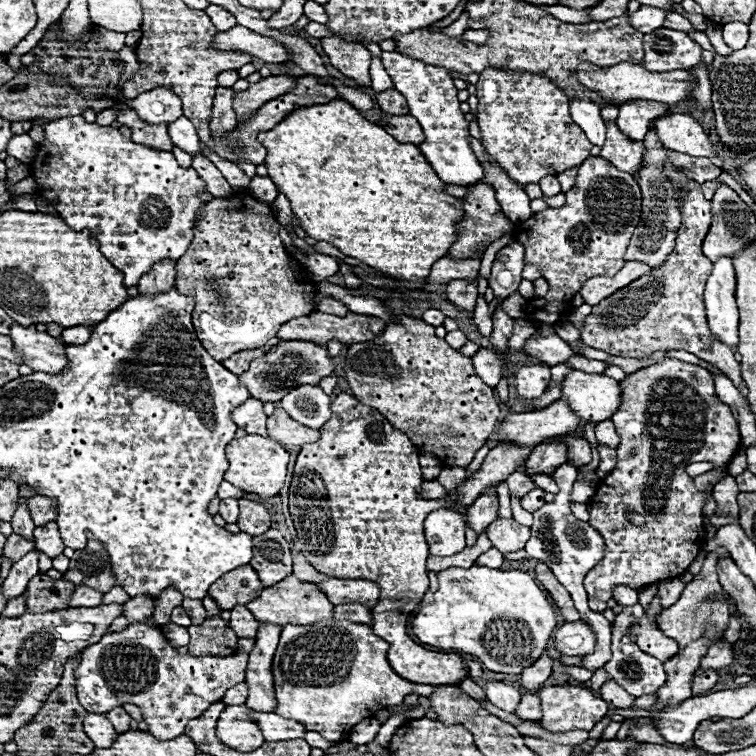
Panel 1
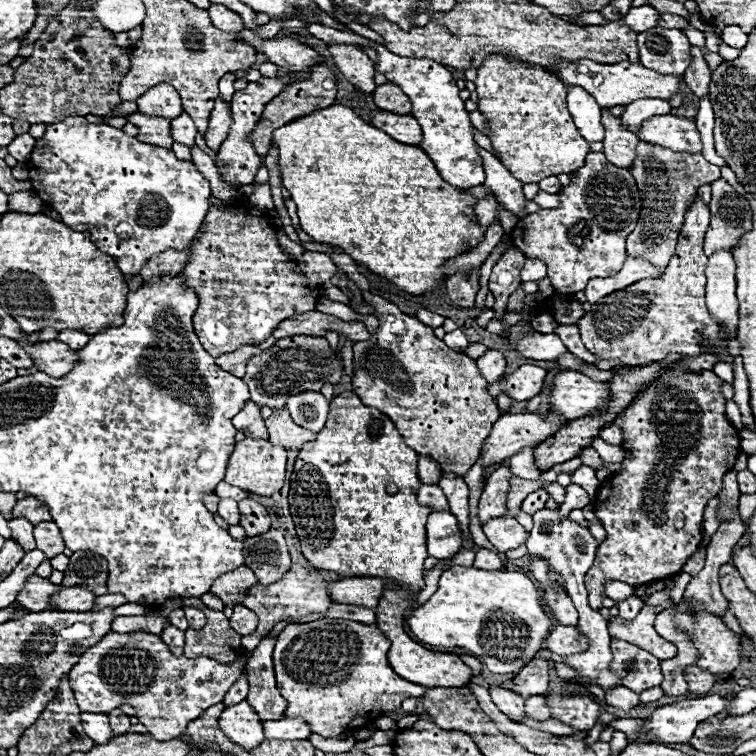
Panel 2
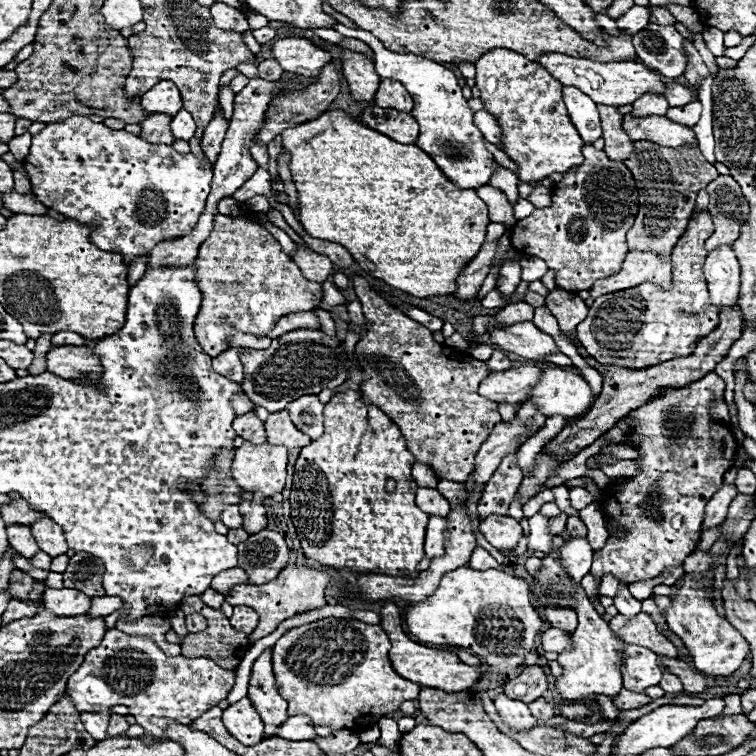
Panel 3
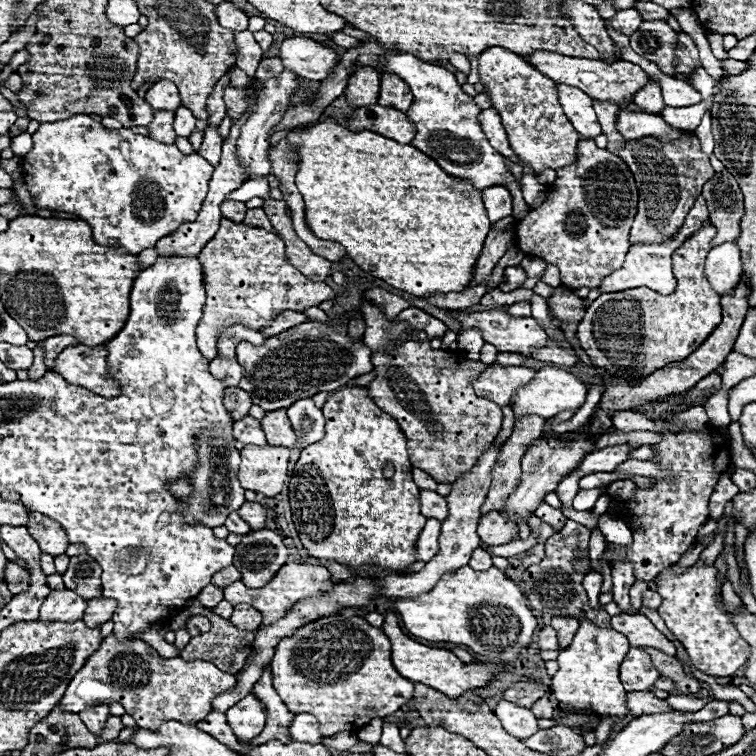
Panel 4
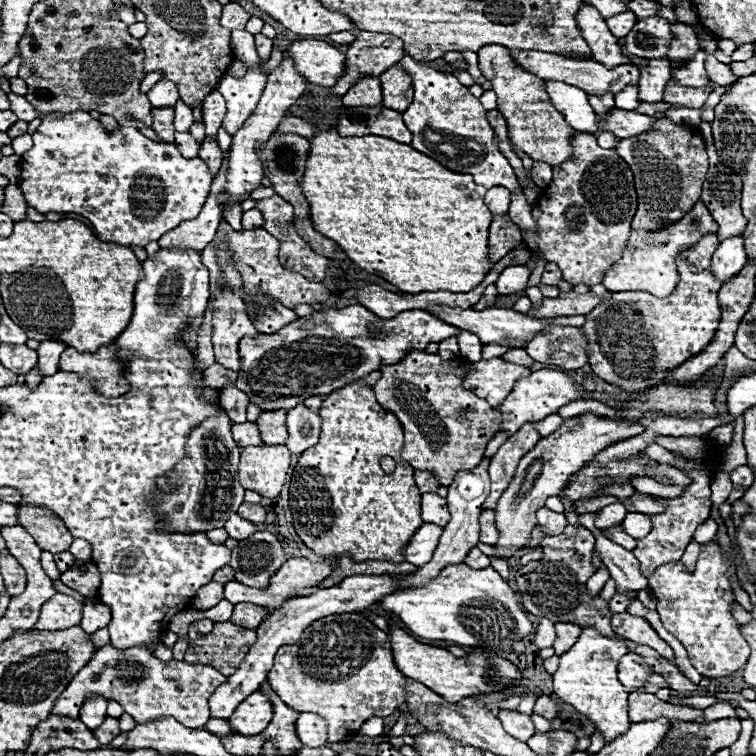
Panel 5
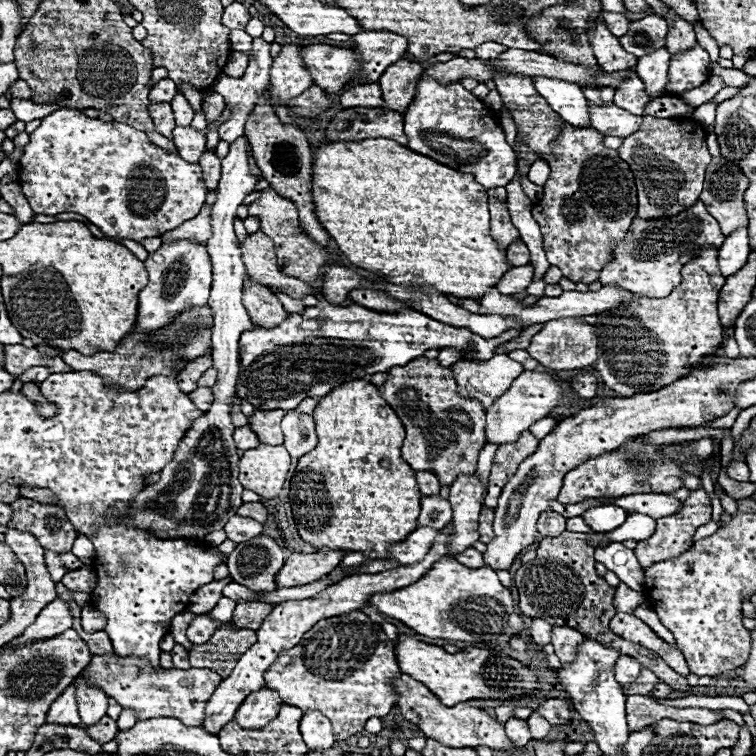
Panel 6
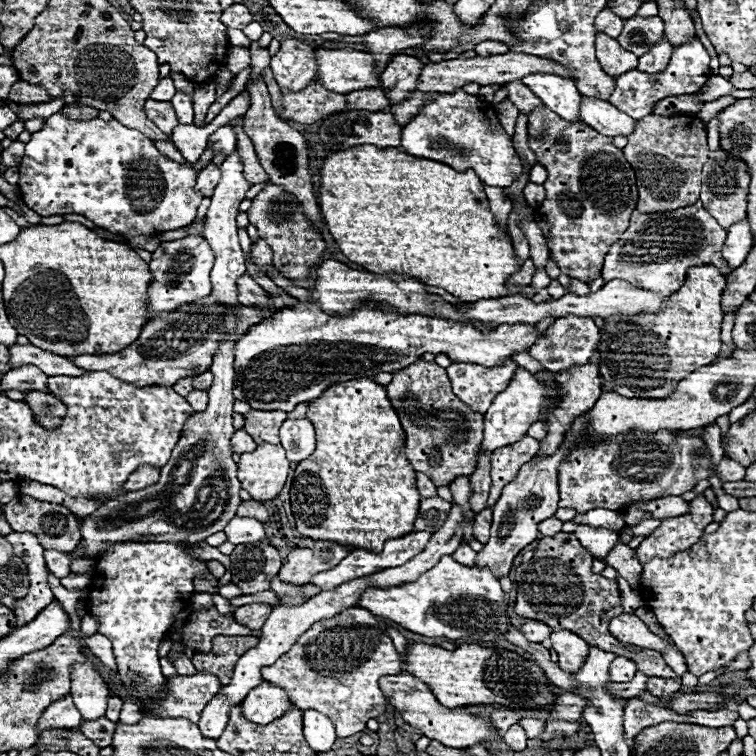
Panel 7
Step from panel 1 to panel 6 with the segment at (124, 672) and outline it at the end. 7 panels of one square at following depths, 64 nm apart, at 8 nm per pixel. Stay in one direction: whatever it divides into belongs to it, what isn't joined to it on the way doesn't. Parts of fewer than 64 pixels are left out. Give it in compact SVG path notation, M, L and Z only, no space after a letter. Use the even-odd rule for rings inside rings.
M92 656L92 662L86 666L86 676L90 684L102 688L110 698L116 698L122 708L132 708L140 720L150 716L174 716L190 726L200 726L206 700L214 694L222 678L208 668L190 668L190 670L152 670L142 658L120 658L120 656ZM72 684L70 688L66 688L66 692L62 692L62 696L54 700L54 704L50 704L46 724L80 724L78 706L74 700L74 688L76 686Z

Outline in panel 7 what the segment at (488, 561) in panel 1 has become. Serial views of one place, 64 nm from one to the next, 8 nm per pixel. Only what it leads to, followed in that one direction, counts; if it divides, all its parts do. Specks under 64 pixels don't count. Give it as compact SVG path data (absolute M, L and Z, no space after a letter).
M460 544L458 550L456 550L452 556L454 556L454 560L458 560L460 564L474 564L474 560L476 560L476 552L474 552L468 544Z

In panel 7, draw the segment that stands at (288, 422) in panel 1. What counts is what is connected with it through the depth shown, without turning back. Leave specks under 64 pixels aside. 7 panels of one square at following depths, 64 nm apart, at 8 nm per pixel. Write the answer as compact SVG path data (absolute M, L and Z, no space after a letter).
M246 412L244 414L244 430L250 432L256 444L280 444L278 430L284 422L284 412Z

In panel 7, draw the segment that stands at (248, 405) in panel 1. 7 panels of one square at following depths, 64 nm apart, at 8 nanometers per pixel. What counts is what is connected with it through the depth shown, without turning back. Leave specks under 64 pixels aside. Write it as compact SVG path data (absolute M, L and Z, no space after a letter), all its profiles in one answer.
M236 430L234 436L230 438L230 444L232 444L232 452L234 452L234 454L254 452L254 448L256 448L256 442L254 442L244 430Z

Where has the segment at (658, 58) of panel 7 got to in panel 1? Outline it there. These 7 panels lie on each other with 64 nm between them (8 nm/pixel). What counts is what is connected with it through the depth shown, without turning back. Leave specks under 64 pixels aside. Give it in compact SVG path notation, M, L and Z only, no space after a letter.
M634 100L630 104L620 106L620 114L616 118L616 124L632 140L644 140L650 122L656 116L666 114L668 108L670 108L668 104L662 104L656 100Z

